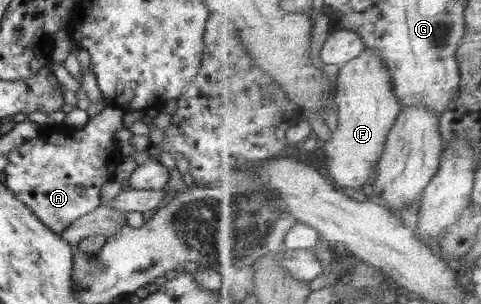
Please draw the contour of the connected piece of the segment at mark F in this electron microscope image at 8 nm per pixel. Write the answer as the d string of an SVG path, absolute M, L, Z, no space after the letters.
M370 47L360 57L355 58L346 66L339 67L341 73L338 79L338 91L336 103L339 106L339 128L334 132L334 137L324 146L324 152L328 157L328 170L331 179L336 186L353 192L355 190L367 189L374 174L374 166L378 162L377 169L380 169L380 160L386 152L386 144L389 136L397 125L398 119L403 111L400 96L394 92L394 78L390 67L384 62L384 57Z

